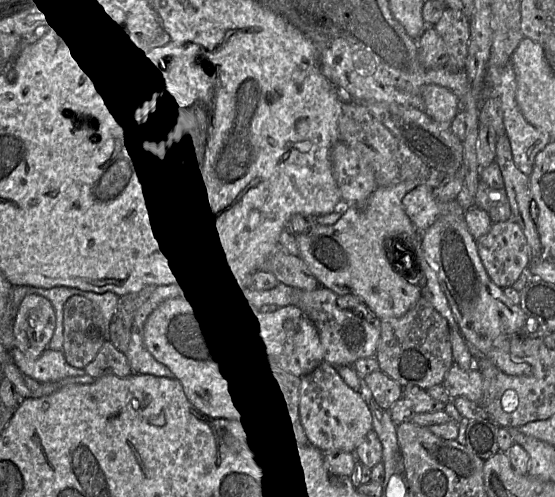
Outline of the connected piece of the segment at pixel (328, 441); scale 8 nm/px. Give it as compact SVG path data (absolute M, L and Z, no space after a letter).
M323 362L313 372L300 378L299 409L310 444L322 452L354 452L367 433L372 430L371 411L359 392L350 388L337 369Z

